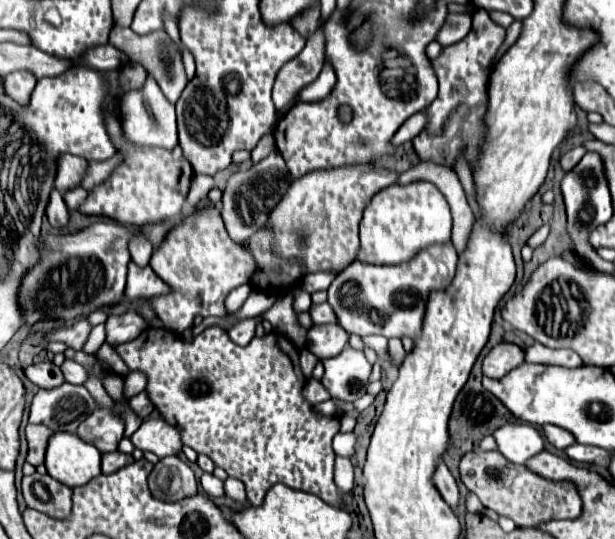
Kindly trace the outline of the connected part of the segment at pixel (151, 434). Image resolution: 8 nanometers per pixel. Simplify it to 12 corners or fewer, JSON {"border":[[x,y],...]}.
{"border":[[149,417],[131,435],[159,459],[181,451],[179,431]]}

